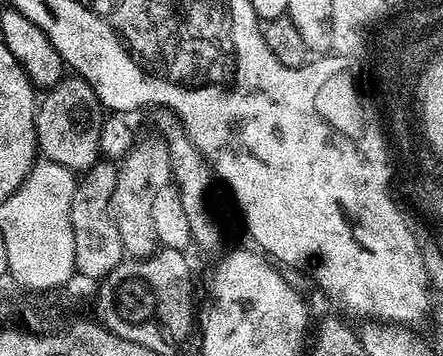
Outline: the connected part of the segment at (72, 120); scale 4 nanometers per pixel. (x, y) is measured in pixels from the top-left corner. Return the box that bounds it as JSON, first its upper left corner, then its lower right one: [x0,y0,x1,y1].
[35,74,105,173]

